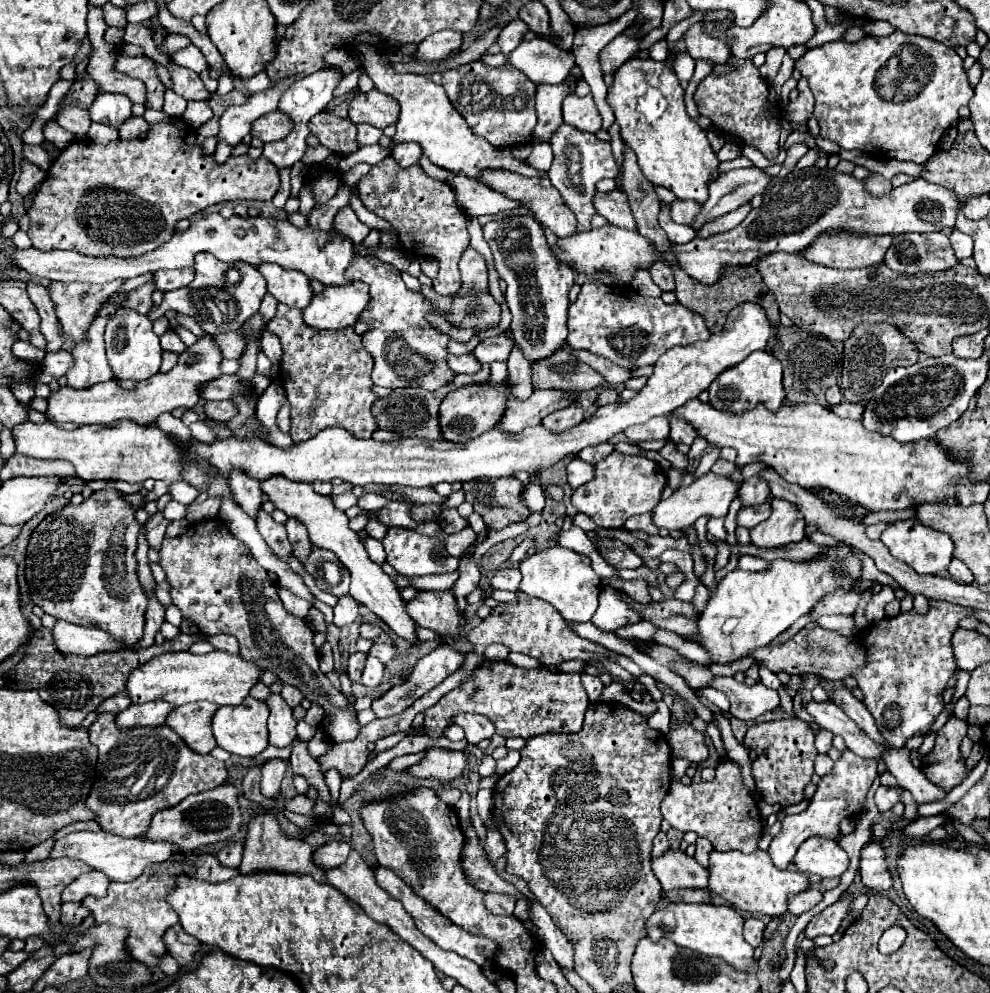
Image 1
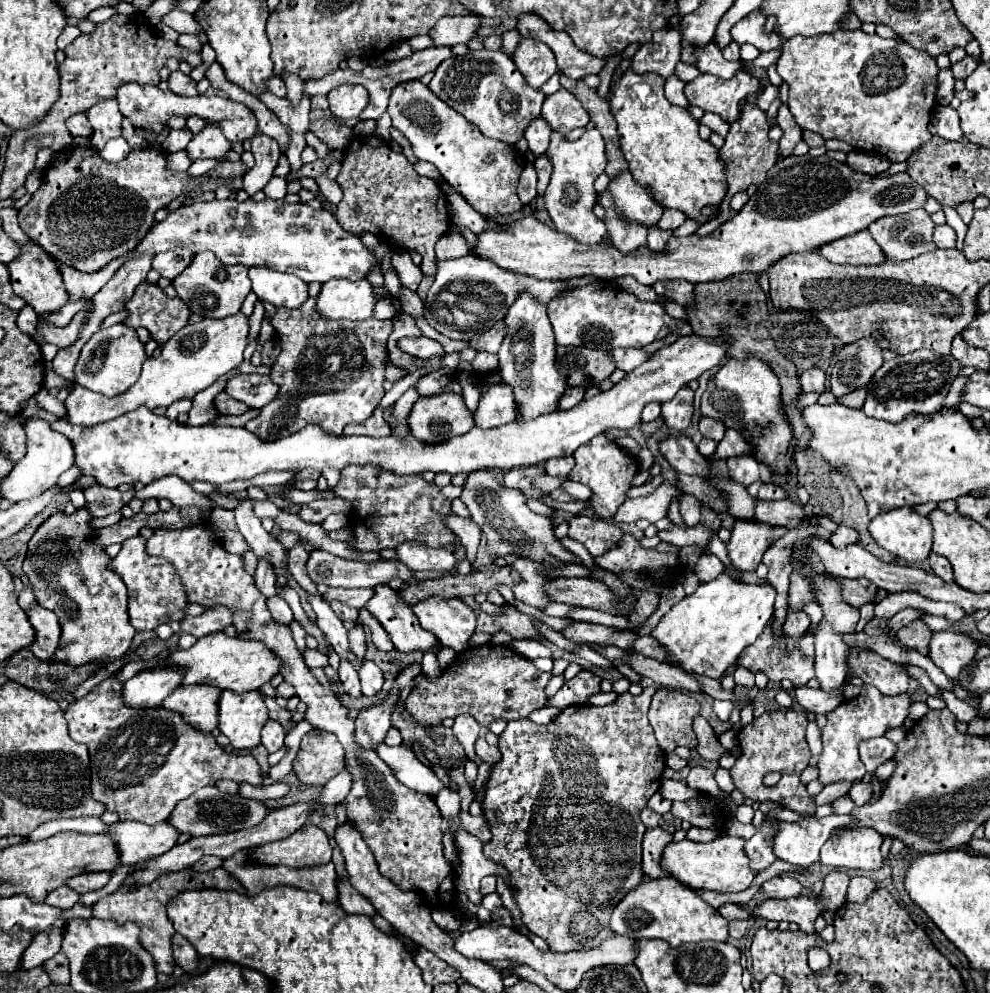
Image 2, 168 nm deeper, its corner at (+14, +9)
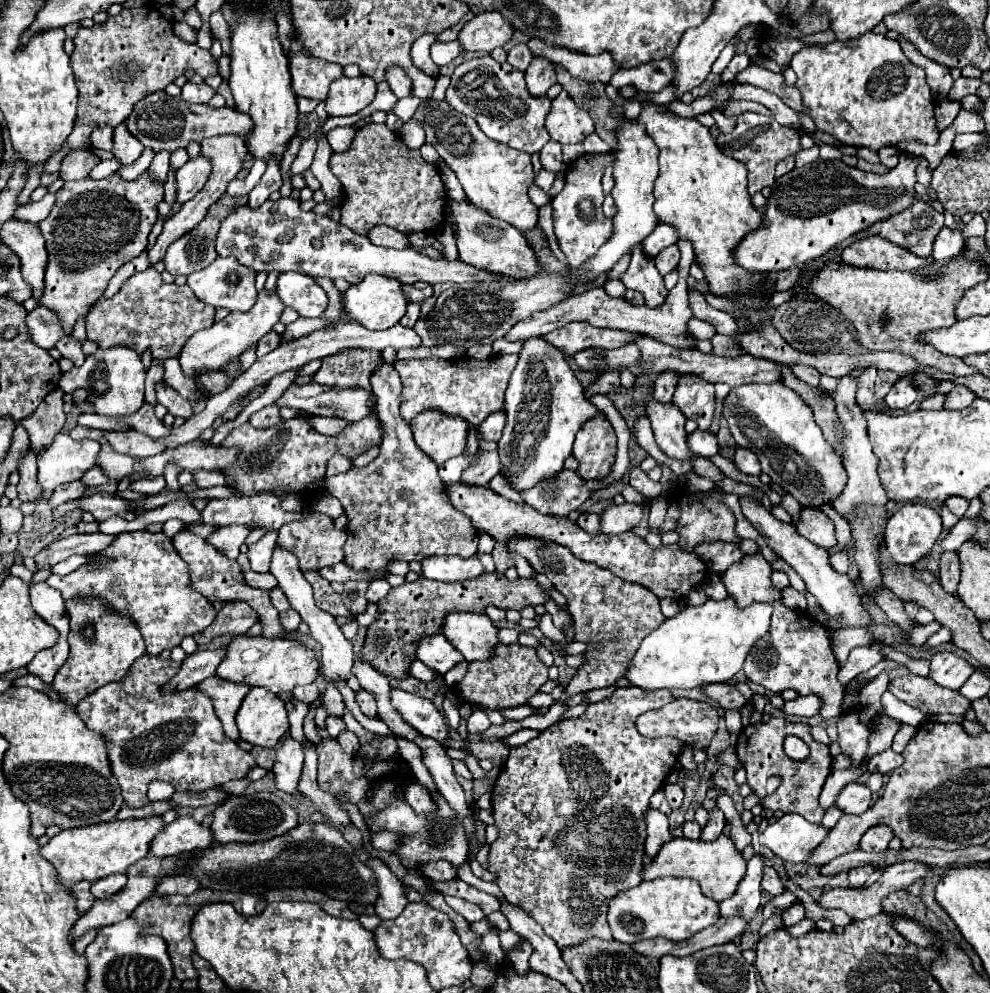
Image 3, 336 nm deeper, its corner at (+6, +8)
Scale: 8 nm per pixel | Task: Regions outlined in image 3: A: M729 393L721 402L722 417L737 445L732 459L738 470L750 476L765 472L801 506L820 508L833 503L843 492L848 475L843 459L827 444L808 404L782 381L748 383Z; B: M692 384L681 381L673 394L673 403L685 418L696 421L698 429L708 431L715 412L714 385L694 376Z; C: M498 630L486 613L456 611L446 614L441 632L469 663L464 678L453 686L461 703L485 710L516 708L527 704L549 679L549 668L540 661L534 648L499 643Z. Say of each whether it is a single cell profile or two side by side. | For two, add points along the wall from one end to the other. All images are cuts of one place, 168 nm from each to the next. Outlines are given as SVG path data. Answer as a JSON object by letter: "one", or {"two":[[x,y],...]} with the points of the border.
{"A":{"two":[[737,447],[749,449],[757,457],[760,469],[763,472]]},"B":"one","C":{"two":[[498,642],[486,659],[476,659],[468,662]]}}

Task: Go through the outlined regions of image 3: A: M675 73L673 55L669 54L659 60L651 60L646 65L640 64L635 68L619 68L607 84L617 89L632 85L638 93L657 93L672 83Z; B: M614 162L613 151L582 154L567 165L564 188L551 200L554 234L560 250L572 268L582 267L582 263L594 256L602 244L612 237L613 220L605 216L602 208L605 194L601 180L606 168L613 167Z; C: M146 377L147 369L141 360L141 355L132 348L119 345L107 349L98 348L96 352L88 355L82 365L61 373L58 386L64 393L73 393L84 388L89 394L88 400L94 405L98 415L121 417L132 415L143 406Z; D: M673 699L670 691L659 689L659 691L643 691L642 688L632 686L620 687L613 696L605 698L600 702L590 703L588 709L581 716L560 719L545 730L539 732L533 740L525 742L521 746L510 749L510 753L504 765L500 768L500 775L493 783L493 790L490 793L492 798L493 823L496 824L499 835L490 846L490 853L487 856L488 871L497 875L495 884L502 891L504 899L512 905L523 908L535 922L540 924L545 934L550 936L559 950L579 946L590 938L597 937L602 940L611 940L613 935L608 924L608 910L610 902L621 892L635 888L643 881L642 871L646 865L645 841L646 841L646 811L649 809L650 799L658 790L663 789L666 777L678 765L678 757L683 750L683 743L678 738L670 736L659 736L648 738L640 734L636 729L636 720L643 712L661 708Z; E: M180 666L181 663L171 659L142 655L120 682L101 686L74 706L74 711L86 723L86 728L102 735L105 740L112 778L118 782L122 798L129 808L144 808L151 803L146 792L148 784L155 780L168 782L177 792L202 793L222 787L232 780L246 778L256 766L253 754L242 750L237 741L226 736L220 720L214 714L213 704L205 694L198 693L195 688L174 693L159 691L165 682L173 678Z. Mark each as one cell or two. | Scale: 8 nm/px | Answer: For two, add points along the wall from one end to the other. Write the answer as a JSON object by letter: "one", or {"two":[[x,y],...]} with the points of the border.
{"A":"one","B":"one","C":"one","D":"one","E":"one"}

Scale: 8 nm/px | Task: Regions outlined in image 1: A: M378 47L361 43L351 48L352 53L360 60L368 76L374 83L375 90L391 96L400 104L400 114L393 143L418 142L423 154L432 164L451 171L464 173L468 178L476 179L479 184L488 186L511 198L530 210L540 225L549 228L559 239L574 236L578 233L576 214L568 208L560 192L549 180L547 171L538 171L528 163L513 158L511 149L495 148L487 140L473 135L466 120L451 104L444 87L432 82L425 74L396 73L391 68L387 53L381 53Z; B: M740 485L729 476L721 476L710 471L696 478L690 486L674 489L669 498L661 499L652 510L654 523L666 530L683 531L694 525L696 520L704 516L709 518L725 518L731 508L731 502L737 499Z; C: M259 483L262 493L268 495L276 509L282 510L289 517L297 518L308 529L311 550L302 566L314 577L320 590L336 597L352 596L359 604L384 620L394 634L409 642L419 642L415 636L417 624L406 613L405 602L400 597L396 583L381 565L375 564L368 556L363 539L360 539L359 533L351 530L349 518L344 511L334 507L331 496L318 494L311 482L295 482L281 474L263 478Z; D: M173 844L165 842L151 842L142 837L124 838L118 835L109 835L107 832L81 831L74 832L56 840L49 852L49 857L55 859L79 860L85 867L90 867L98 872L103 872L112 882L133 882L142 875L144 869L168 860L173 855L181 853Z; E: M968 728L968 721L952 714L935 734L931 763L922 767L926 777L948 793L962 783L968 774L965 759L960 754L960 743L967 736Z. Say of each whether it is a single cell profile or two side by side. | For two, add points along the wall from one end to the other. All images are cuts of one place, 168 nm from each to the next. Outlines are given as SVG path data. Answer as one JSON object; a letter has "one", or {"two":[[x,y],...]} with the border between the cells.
{"A":{"two":[[547,177],[527,177],[505,168],[485,167],[474,178]]},"B":"one","C":{"two":[[311,545],[330,550],[347,570],[350,576],[349,594]]},"D":"one","E":"one"}

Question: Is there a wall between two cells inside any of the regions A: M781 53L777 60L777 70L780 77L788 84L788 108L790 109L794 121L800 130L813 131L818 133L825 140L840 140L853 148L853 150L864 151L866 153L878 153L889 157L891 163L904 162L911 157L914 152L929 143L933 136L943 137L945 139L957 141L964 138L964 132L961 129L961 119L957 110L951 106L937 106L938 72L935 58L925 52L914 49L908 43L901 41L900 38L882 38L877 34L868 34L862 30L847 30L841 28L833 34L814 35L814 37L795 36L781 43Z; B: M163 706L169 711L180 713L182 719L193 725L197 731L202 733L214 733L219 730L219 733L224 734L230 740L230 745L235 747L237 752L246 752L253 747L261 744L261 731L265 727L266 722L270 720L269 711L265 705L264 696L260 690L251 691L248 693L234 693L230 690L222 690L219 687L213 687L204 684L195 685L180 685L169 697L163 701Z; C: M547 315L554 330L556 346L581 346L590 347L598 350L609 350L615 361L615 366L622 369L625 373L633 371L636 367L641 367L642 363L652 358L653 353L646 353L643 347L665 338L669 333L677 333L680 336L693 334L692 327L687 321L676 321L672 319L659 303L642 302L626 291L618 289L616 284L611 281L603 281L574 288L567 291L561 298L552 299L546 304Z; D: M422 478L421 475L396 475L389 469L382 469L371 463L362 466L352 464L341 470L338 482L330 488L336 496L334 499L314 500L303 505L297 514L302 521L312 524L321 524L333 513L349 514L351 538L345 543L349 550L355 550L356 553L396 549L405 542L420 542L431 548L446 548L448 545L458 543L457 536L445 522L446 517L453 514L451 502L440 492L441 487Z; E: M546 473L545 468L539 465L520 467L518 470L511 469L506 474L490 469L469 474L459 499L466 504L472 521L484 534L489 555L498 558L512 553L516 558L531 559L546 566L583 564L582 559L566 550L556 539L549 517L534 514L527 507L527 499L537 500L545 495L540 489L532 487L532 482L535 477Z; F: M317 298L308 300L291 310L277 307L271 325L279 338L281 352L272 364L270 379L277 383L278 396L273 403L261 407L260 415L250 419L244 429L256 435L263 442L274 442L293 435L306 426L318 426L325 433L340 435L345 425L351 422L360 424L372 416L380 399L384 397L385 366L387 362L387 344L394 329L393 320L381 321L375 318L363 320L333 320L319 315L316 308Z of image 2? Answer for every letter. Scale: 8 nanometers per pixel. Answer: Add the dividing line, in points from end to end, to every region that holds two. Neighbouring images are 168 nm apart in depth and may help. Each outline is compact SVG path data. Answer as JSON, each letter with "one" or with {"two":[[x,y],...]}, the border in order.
{"A":{"two":[[936,105],[930,112],[928,123],[928,129],[932,136]]},"B":{"two":[[223,690],[217,702],[217,729]]},"C":{"two":[[641,348],[614,347],[610,351]]},"D":{"two":[[336,497],[339,496],[349,503],[351,506],[349,514]]},"E":{"two":[[504,474],[501,483],[506,488],[519,490],[527,498]]},"F":"one"}

